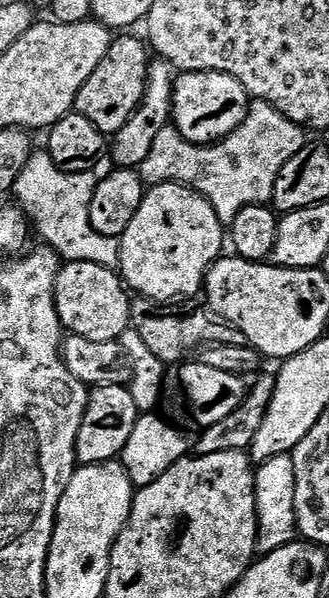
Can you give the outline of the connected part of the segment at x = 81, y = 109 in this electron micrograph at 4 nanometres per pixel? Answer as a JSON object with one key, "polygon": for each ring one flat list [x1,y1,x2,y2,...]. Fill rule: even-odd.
{"polygon":[[130,33,123,39,115,38,110,44,108,53,104,53,104,61,96,65,92,77,80,85,80,93,76,93,74,111,80,117,92,121,96,129,107,137,112,137,124,125,128,125,128,117,136,113,140,101,144,97,144,89,148,81,148,69,152,62,151,52,141,38,133,39]]}

